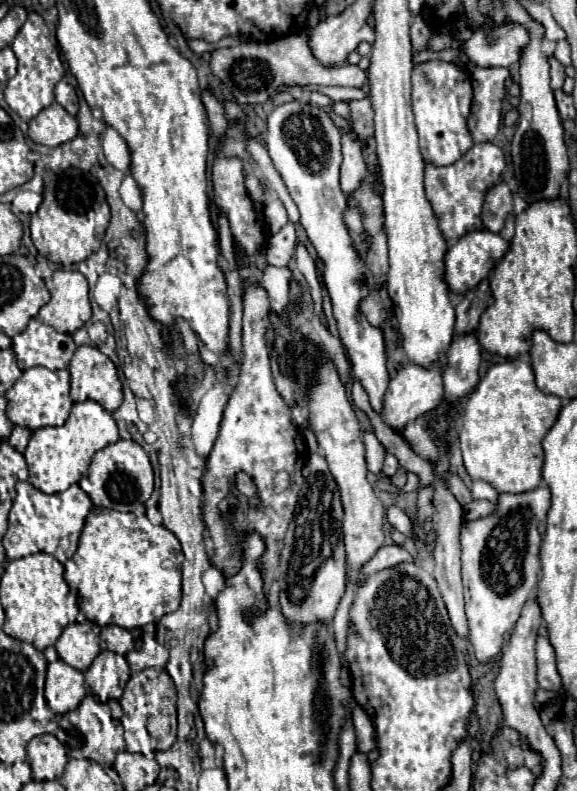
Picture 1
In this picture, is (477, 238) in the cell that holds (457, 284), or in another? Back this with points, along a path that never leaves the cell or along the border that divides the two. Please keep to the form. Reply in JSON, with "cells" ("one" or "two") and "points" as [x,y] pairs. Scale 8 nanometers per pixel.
{"cells":"one","points":[[451,270],[461,246]]}

